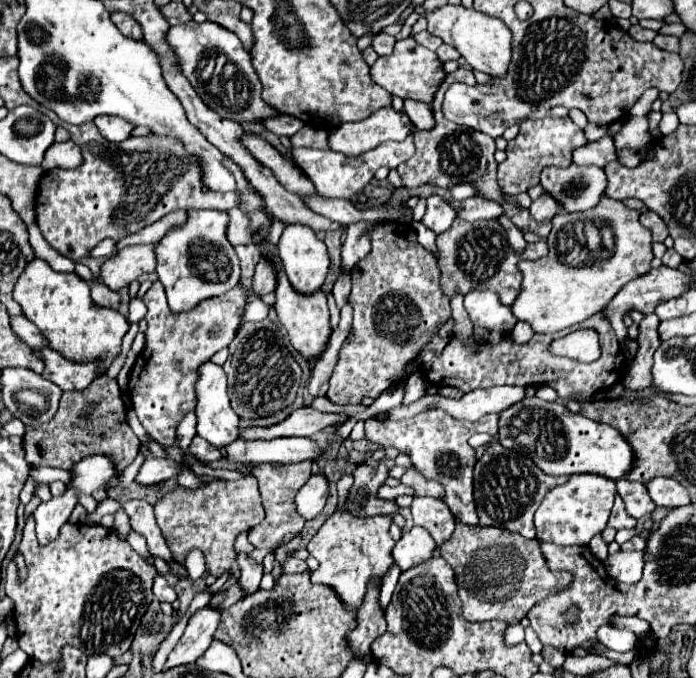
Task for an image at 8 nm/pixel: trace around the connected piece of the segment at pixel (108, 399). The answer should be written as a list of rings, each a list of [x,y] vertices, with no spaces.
[[[108,376],[96,378],[86,390],[64,392],[62,406],[58,408],[54,418],[36,428],[28,426],[22,438],[22,444],[26,452],[26,462],[34,468],[52,466],[52,468],[70,470],[76,462],[80,462],[86,456],[92,456],[92,454],[112,456],[116,462],[116,474],[110,480],[108,488],[116,486],[116,478],[136,458],[140,448],[138,436],[132,432],[132,428],[126,422],[126,412],[120,400],[118,382]]]

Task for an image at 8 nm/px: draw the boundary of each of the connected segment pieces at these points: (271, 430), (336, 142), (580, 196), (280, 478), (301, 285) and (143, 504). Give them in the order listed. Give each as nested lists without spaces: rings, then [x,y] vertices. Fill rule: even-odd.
[[[298,408],[292,410],[292,414],[274,424],[274,426],[250,426],[250,428],[240,428],[240,440],[258,440],[258,438],[282,438],[282,436],[314,436],[316,432],[320,432],[322,428],[336,424],[340,426],[346,420],[346,416],[338,416],[338,414],[322,414],[314,408]]]
[[[394,108],[376,110],[362,122],[346,122],[328,134],[328,146],[346,156],[360,156],[388,140],[404,140],[410,132],[410,118]]]
[[[570,164],[568,168],[548,166],[540,174],[540,184],[564,206],[564,210],[578,212],[594,206],[608,182],[604,170],[598,166],[578,168]]]
[[[310,460],[298,462],[298,464],[284,464],[278,468],[270,468],[268,464],[260,464],[254,468],[252,476],[258,478],[258,486],[260,486],[260,494],[262,494],[262,504],[266,510],[264,520],[254,526],[254,530],[250,530],[250,542],[256,548],[264,548],[264,550],[274,550],[276,544],[290,532],[300,532],[304,526],[302,516],[298,516],[296,506],[294,506],[294,496],[296,492],[306,484],[306,480],[310,478]]]
[[[288,224],[280,236],[280,242],[278,242],[278,256],[284,264],[284,272],[290,280],[290,284],[294,286],[294,290],[298,290],[302,294],[310,294],[324,284],[324,278],[326,278],[326,272],[330,266],[328,248],[322,240],[318,240],[316,232],[310,230],[310,226]]]
[[[128,500],[128,502],[122,504],[122,508],[126,510],[126,514],[130,518],[132,530],[146,538],[150,554],[160,556],[164,560],[172,560],[172,554],[170,554],[170,550],[166,546],[162,530],[156,524],[152,504],[148,504],[146,500]]]

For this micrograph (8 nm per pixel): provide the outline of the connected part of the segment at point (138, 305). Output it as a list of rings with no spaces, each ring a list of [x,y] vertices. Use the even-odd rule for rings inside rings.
[[[134,298],[134,300],[130,302],[130,316],[128,316],[128,322],[130,322],[130,324],[136,324],[140,318],[144,318],[144,314],[146,314],[144,302],[142,302],[140,298]]]

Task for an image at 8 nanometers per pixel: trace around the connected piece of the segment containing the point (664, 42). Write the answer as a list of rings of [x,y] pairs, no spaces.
[[[656,34],[656,38],[652,40],[658,48],[662,50],[670,50],[670,52],[678,52],[678,38],[676,36],[664,36],[664,34]]]

